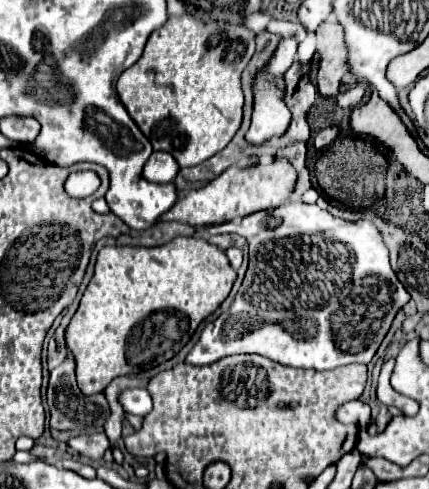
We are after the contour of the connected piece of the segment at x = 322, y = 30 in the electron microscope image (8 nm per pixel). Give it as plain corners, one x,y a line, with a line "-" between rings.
329,20
317,28
319,64
319,92
323,96
337,96
341,78
349,72
349,50
345,46
343,26

